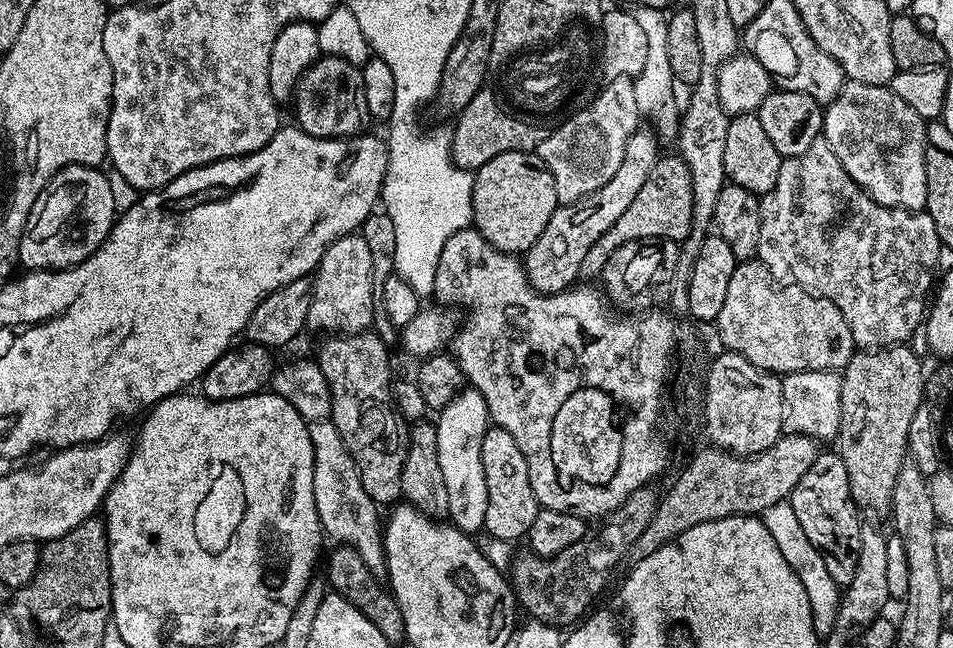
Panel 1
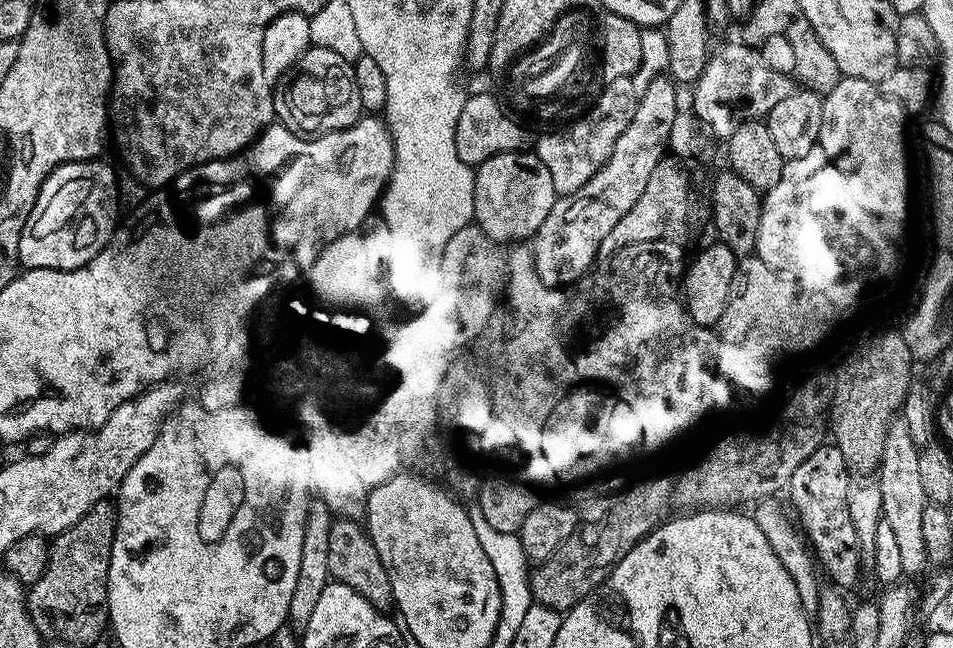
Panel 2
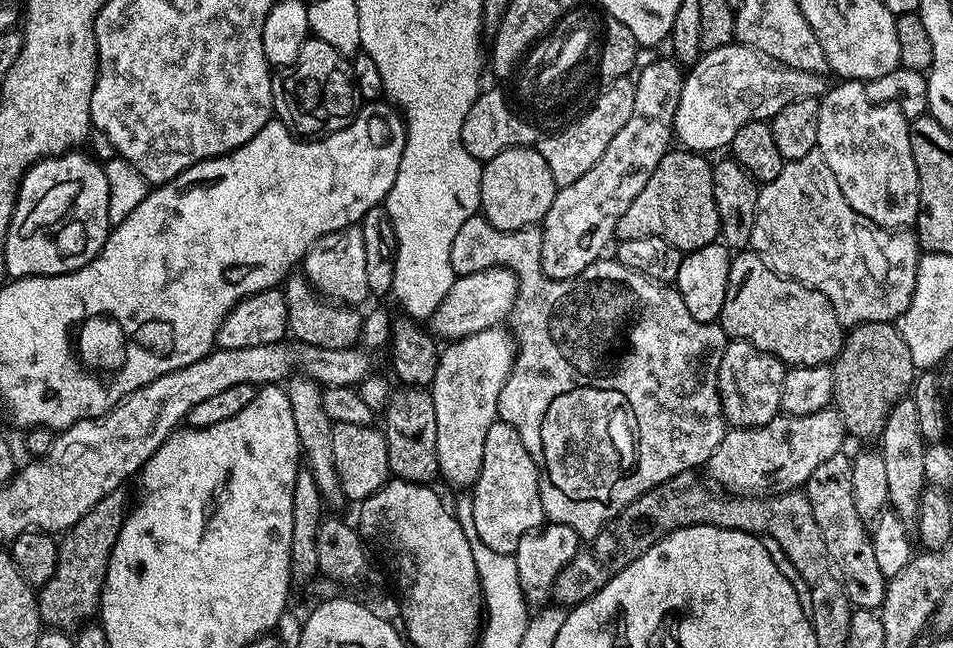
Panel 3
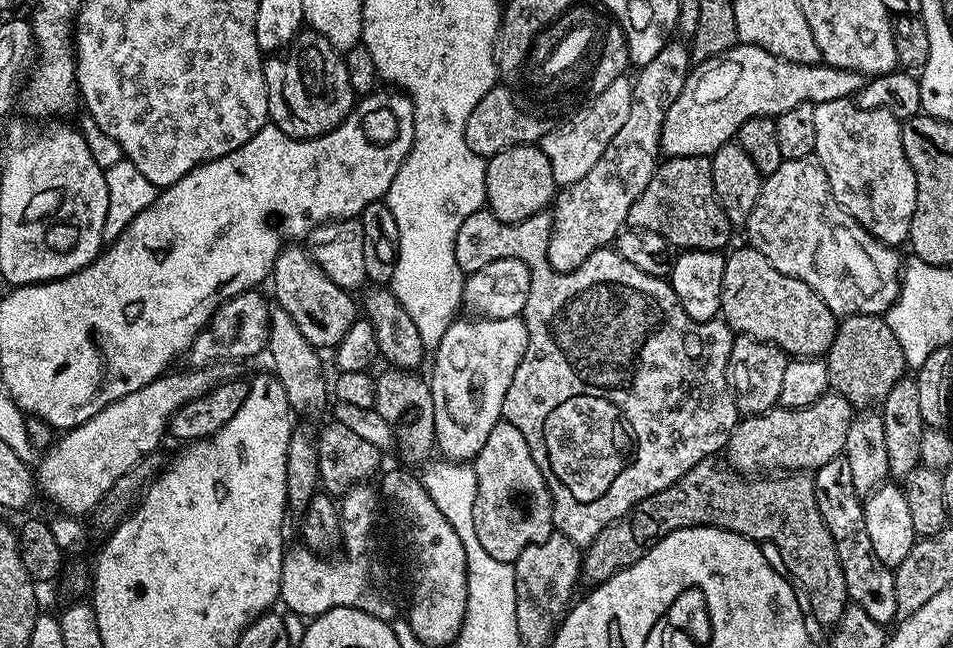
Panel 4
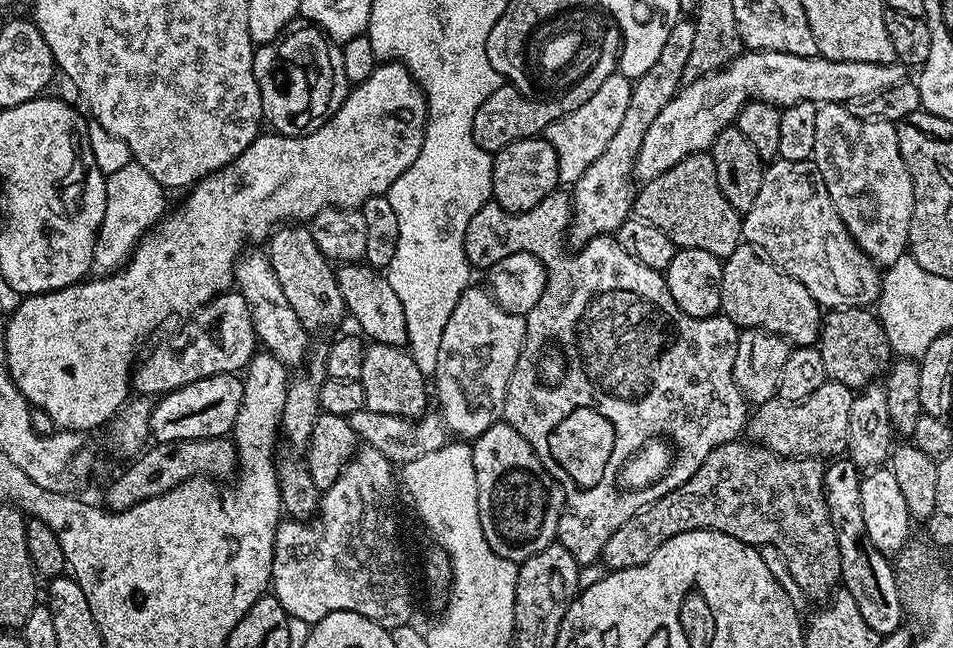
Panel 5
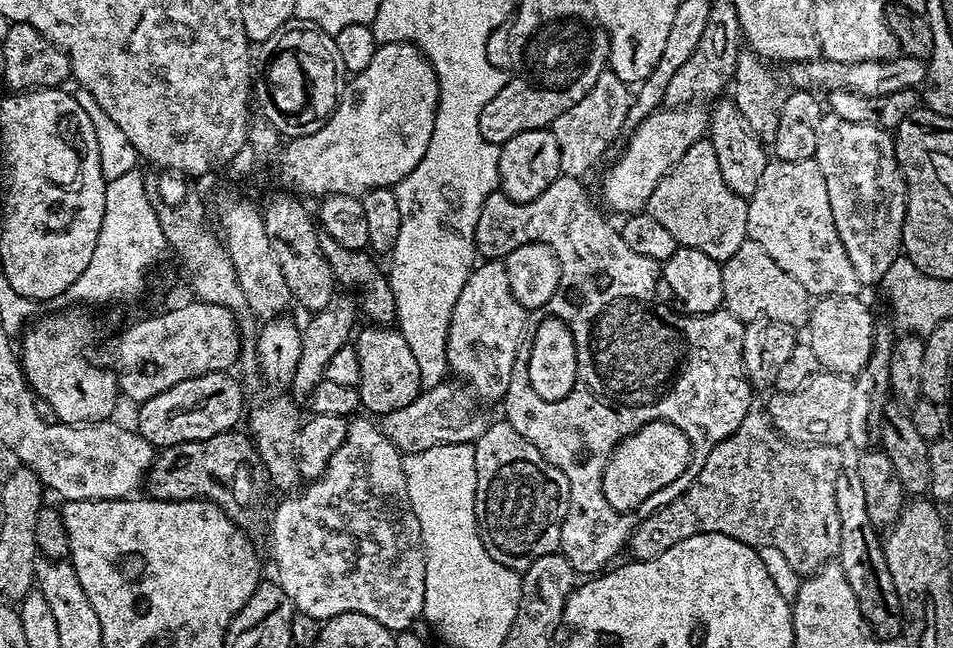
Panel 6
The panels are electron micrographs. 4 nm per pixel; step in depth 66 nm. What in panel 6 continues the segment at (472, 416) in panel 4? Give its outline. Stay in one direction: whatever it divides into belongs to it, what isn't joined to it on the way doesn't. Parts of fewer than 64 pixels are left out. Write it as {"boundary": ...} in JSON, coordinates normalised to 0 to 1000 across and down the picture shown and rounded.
{"boundary":[[[508,401],[496,412],[489,441],[485,441],[485,454],[481,454],[481,466],[476,466],[476,485],[472,485],[472,509],[468,522],[471,576],[475,582],[484,580],[478,583],[490,594],[496,613],[505,619],[528,619],[535,596],[541,535],[551,523],[550,498],[554,488],[535,448],[526,403]]]}

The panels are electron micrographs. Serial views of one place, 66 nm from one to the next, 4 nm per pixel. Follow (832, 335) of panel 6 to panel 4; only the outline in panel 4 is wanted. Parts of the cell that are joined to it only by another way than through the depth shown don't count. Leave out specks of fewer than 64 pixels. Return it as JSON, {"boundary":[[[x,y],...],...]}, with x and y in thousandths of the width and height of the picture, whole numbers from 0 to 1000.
{"boundary":[[[927,486],[885,489],[878,498],[875,528],[869,535],[867,554],[872,603],[891,617],[898,633],[911,633],[922,625],[930,608],[934,608],[938,590],[951,579],[946,534],[942,534],[942,522],[938,522],[938,509],[934,509]]]}

